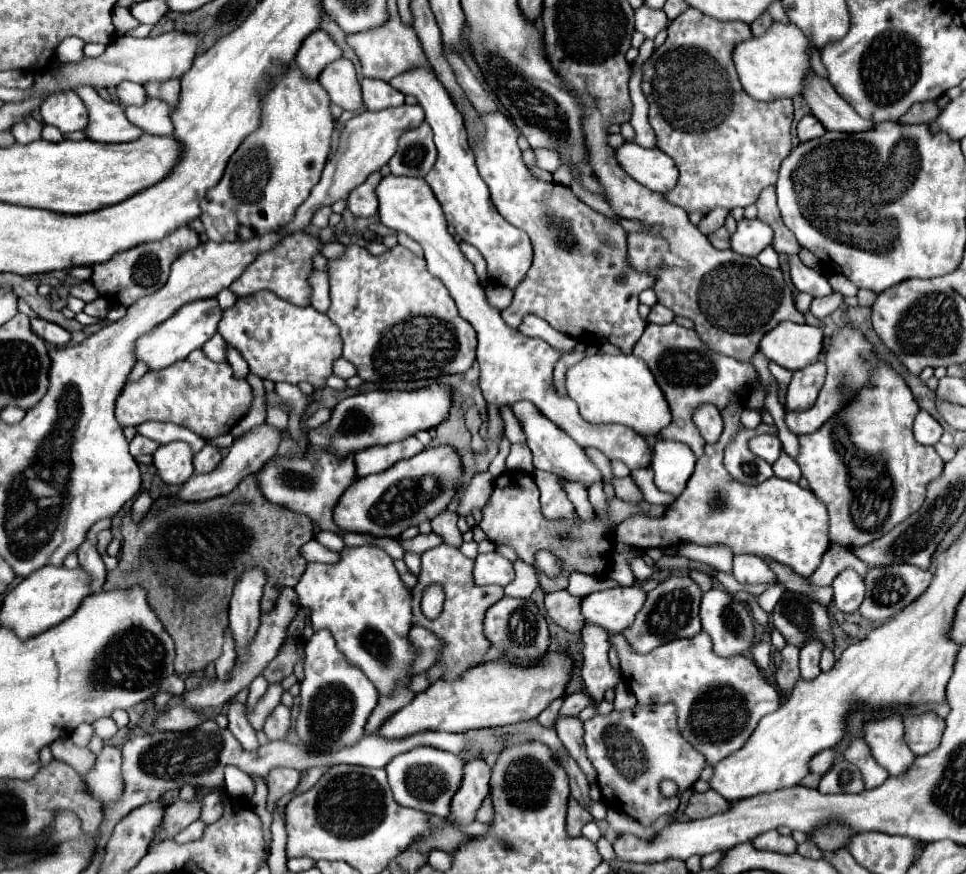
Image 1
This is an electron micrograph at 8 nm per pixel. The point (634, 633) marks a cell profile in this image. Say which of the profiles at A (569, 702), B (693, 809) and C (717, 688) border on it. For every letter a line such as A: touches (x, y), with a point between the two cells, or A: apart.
A: apart
B: apart
C: touches (657, 646)

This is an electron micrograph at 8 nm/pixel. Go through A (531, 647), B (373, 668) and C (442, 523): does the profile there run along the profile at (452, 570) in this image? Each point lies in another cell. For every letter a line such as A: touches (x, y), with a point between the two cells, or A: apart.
A: touches (483, 623)
B: touches (411, 607)
C: touches (450, 545)

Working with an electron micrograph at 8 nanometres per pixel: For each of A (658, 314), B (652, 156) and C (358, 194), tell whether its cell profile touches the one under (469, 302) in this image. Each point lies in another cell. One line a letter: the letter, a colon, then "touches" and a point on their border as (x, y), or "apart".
A: apart
B: apart
C: touches (376, 197)

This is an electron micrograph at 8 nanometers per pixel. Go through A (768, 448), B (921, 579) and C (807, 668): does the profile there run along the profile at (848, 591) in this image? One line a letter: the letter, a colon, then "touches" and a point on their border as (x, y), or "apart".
A: apart
B: touches (864, 594)
C: apart

